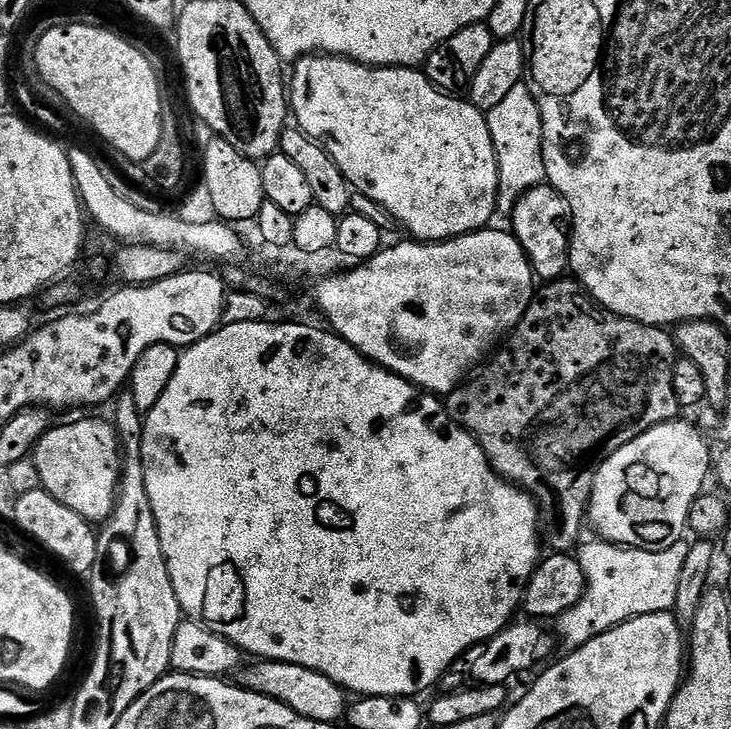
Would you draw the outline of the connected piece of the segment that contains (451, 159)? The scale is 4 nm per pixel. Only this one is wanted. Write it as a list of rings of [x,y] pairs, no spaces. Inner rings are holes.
[[[317,54],[303,56],[295,61],[293,72],[290,72],[290,112],[301,132],[322,145],[330,154],[330,158],[342,170],[349,185],[355,191],[366,194],[378,206],[382,206],[392,216],[393,221],[401,224],[408,232],[413,232],[420,242],[452,240],[456,236],[464,236],[467,232],[478,232],[493,223],[492,215],[497,215],[496,191],[498,190],[498,162],[494,154],[494,142],[490,138],[488,118],[479,108],[467,99],[441,92],[435,84],[428,81],[427,75],[415,67],[410,68],[373,68],[370,64],[359,64],[357,60],[348,60],[344,56],[326,56]]]

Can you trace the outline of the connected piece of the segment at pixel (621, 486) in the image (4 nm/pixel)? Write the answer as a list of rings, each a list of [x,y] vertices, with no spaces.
[[[685,418],[667,420],[665,424],[646,430],[634,442],[622,446],[614,454],[604,459],[592,486],[588,501],[587,523],[596,527],[601,541],[619,544],[625,548],[645,548],[651,552],[666,550],[681,543],[688,532],[690,506],[705,491],[704,483],[710,480],[710,469],[714,456],[708,453],[708,444],[704,436]]]

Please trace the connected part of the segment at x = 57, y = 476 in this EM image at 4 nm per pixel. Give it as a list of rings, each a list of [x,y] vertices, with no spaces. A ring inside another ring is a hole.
[[[76,420],[73,424],[60,424],[49,427],[44,437],[34,449],[34,461],[37,466],[40,482],[44,491],[58,498],[74,514],[82,514],[89,522],[103,522],[112,515],[116,508],[116,494],[120,487],[120,469],[122,453],[120,439],[116,436],[115,423],[104,420]]]

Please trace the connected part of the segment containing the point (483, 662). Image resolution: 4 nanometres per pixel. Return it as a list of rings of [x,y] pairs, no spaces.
[[[513,622],[507,628],[503,628],[498,634],[491,636],[483,644],[476,644],[472,648],[467,648],[462,655],[457,658],[452,665],[445,670],[441,676],[439,687],[444,692],[459,692],[461,688],[471,688],[485,684],[494,686],[495,684],[507,685],[511,676],[516,676],[519,672],[528,672],[539,660],[547,661],[548,647],[552,640],[539,628],[539,623],[519,624]]]

